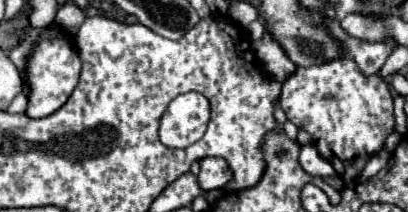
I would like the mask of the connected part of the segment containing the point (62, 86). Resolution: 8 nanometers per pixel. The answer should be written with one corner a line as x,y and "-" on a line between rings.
58,29
58,31
60,31
60,37
42,39
36,45
34,53
28,57
26,81
30,85
30,93
28,93
26,115
32,119
42,119
42,117
48,117
54,111
58,111
68,101
68,97
72,95
72,91
80,79
82,61
78,57
78,49
74,45
74,35
64,29

